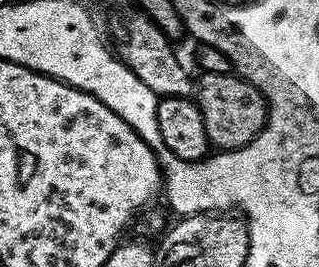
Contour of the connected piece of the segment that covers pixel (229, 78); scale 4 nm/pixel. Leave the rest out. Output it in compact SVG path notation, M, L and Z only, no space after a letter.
M200 73L194 85L194 100L202 111L202 123L206 123L209 146L220 151L249 145L268 121L268 103L260 90L232 73Z

